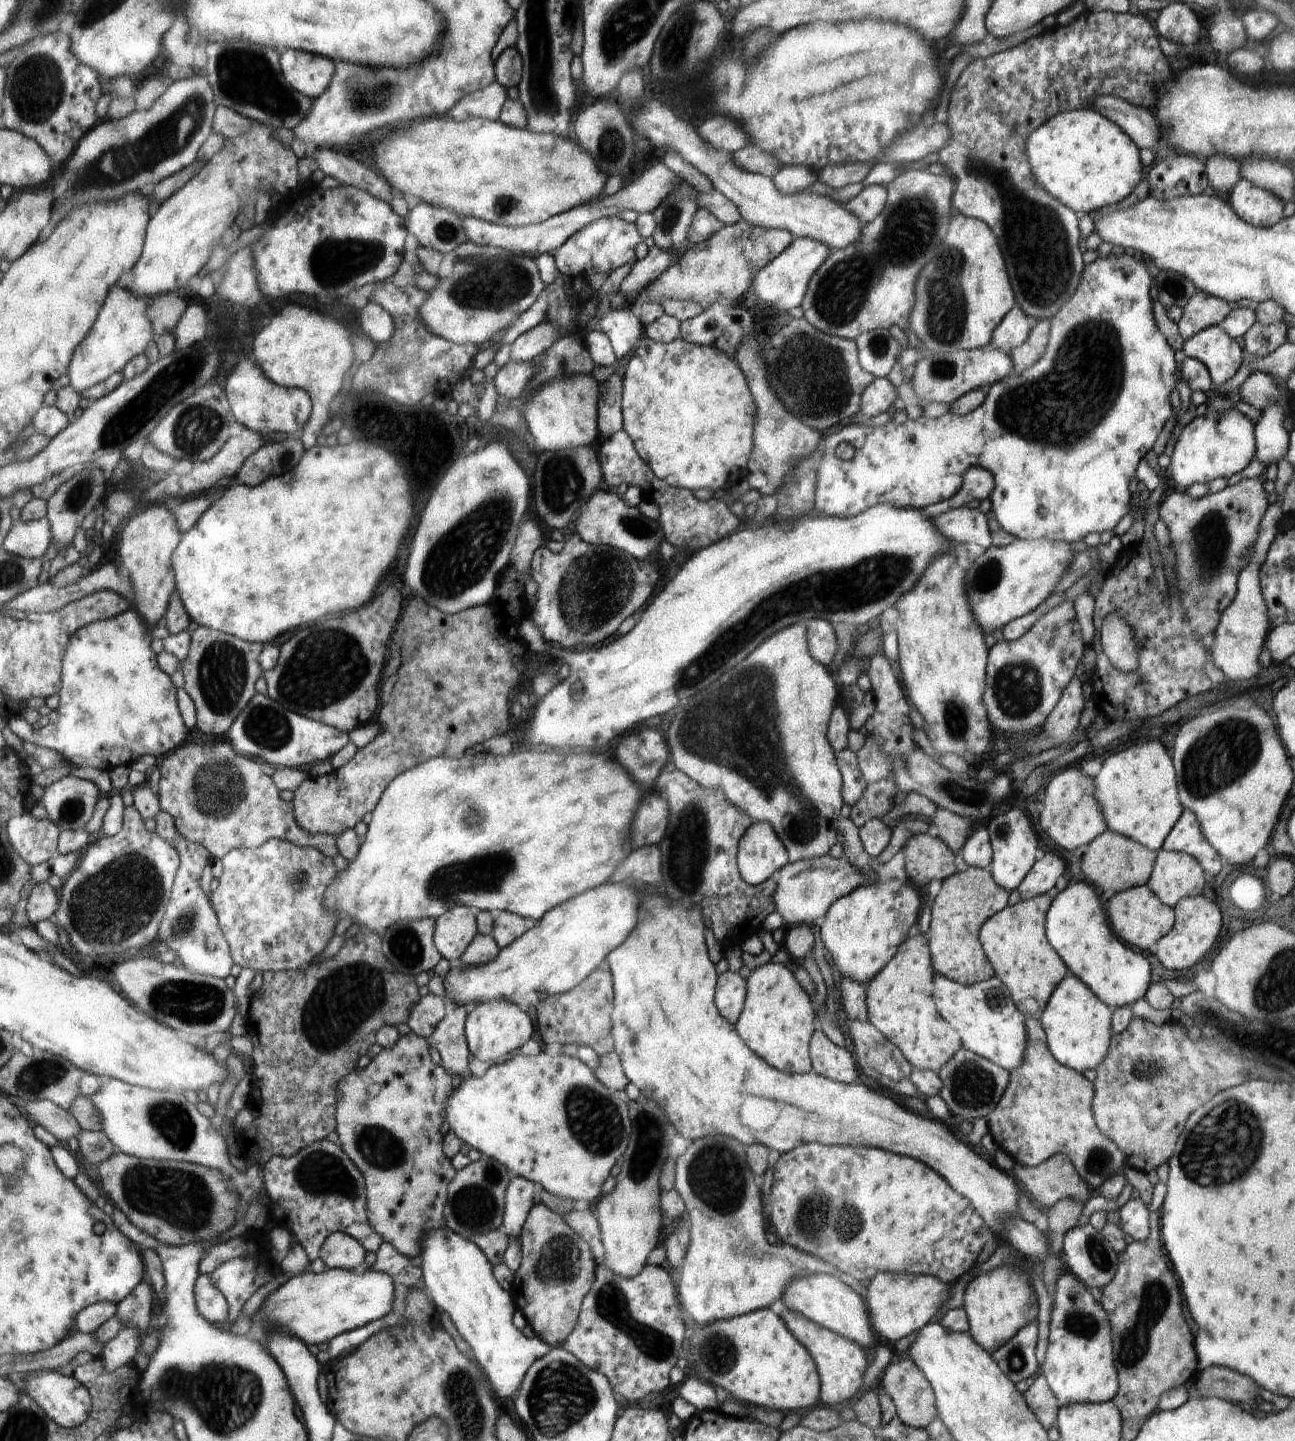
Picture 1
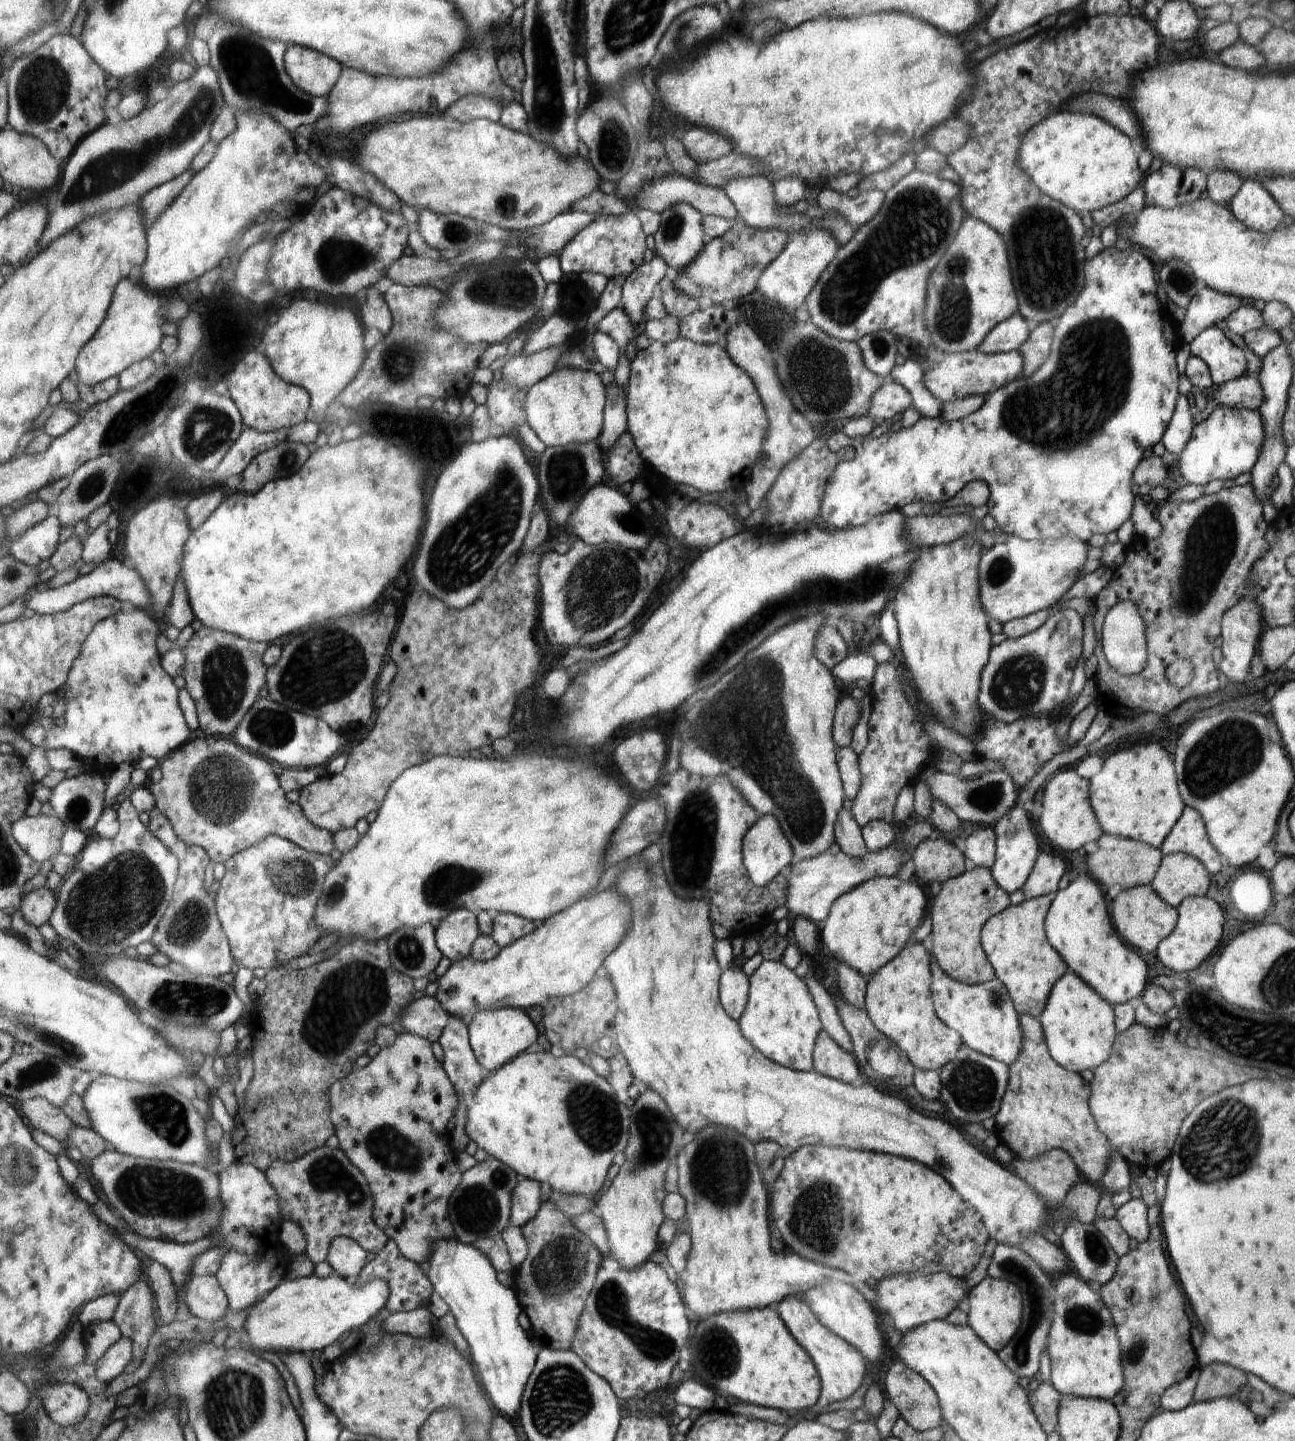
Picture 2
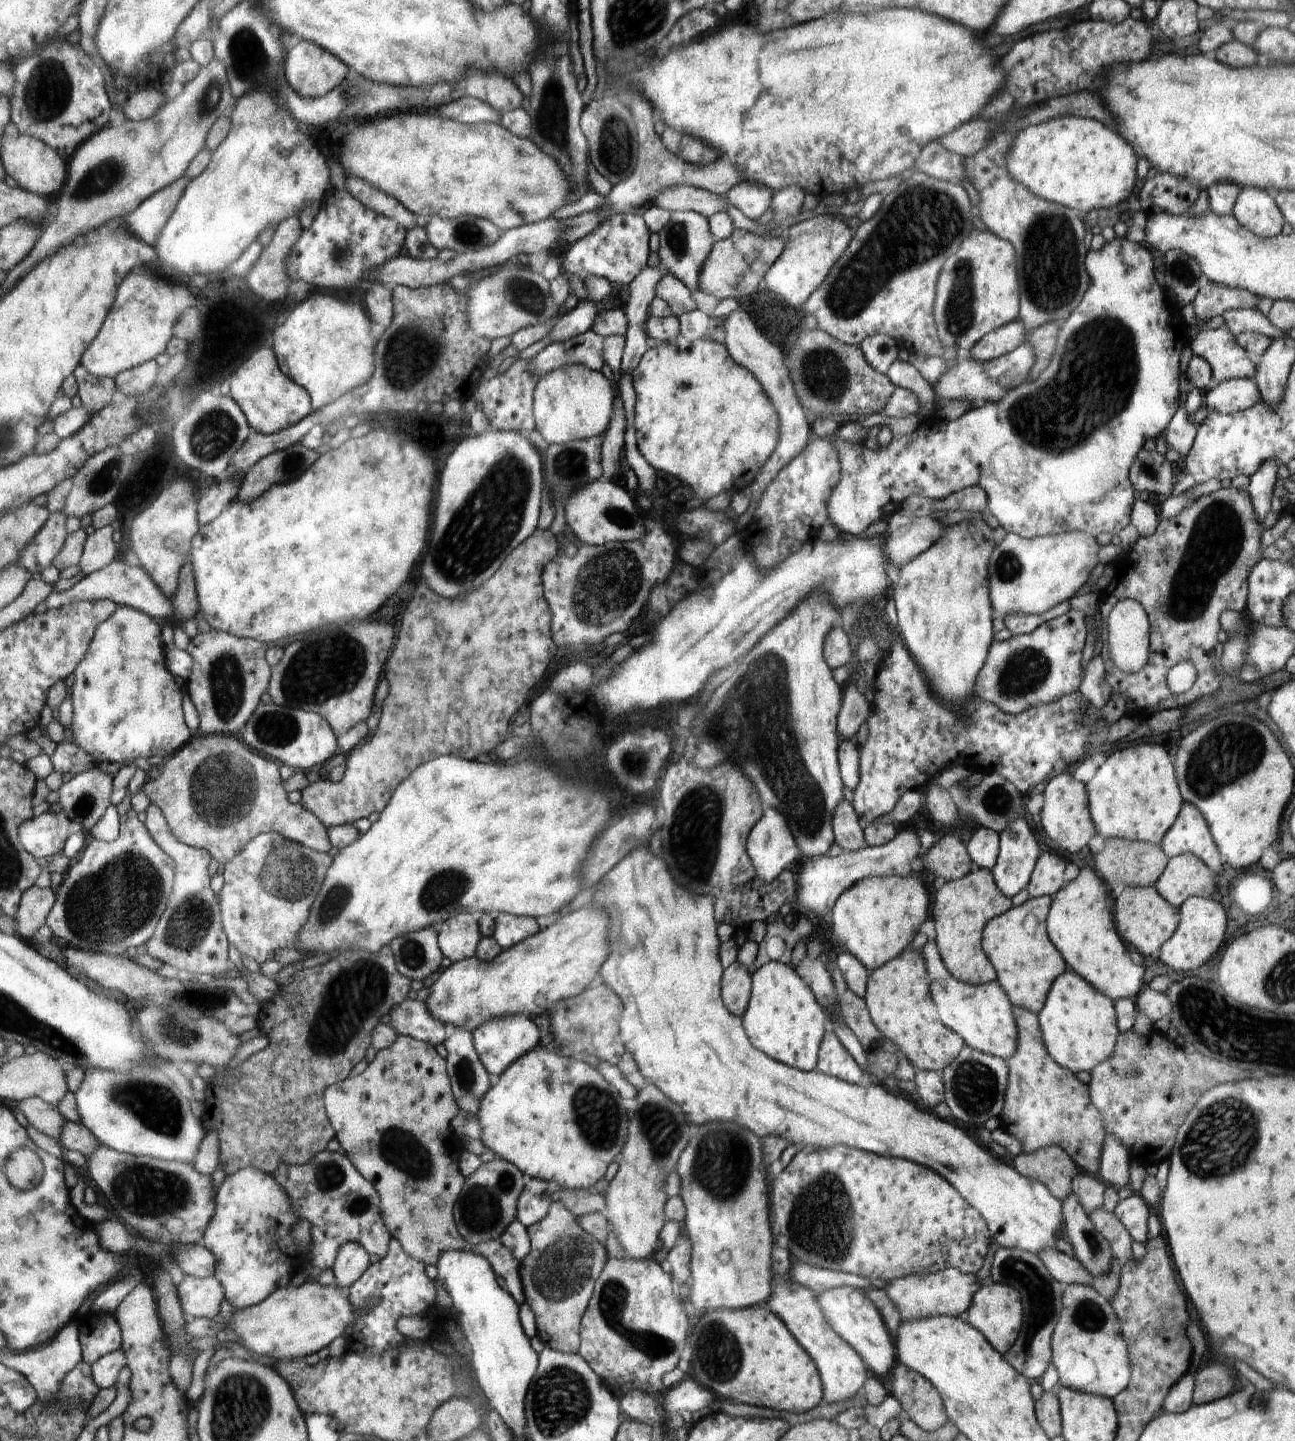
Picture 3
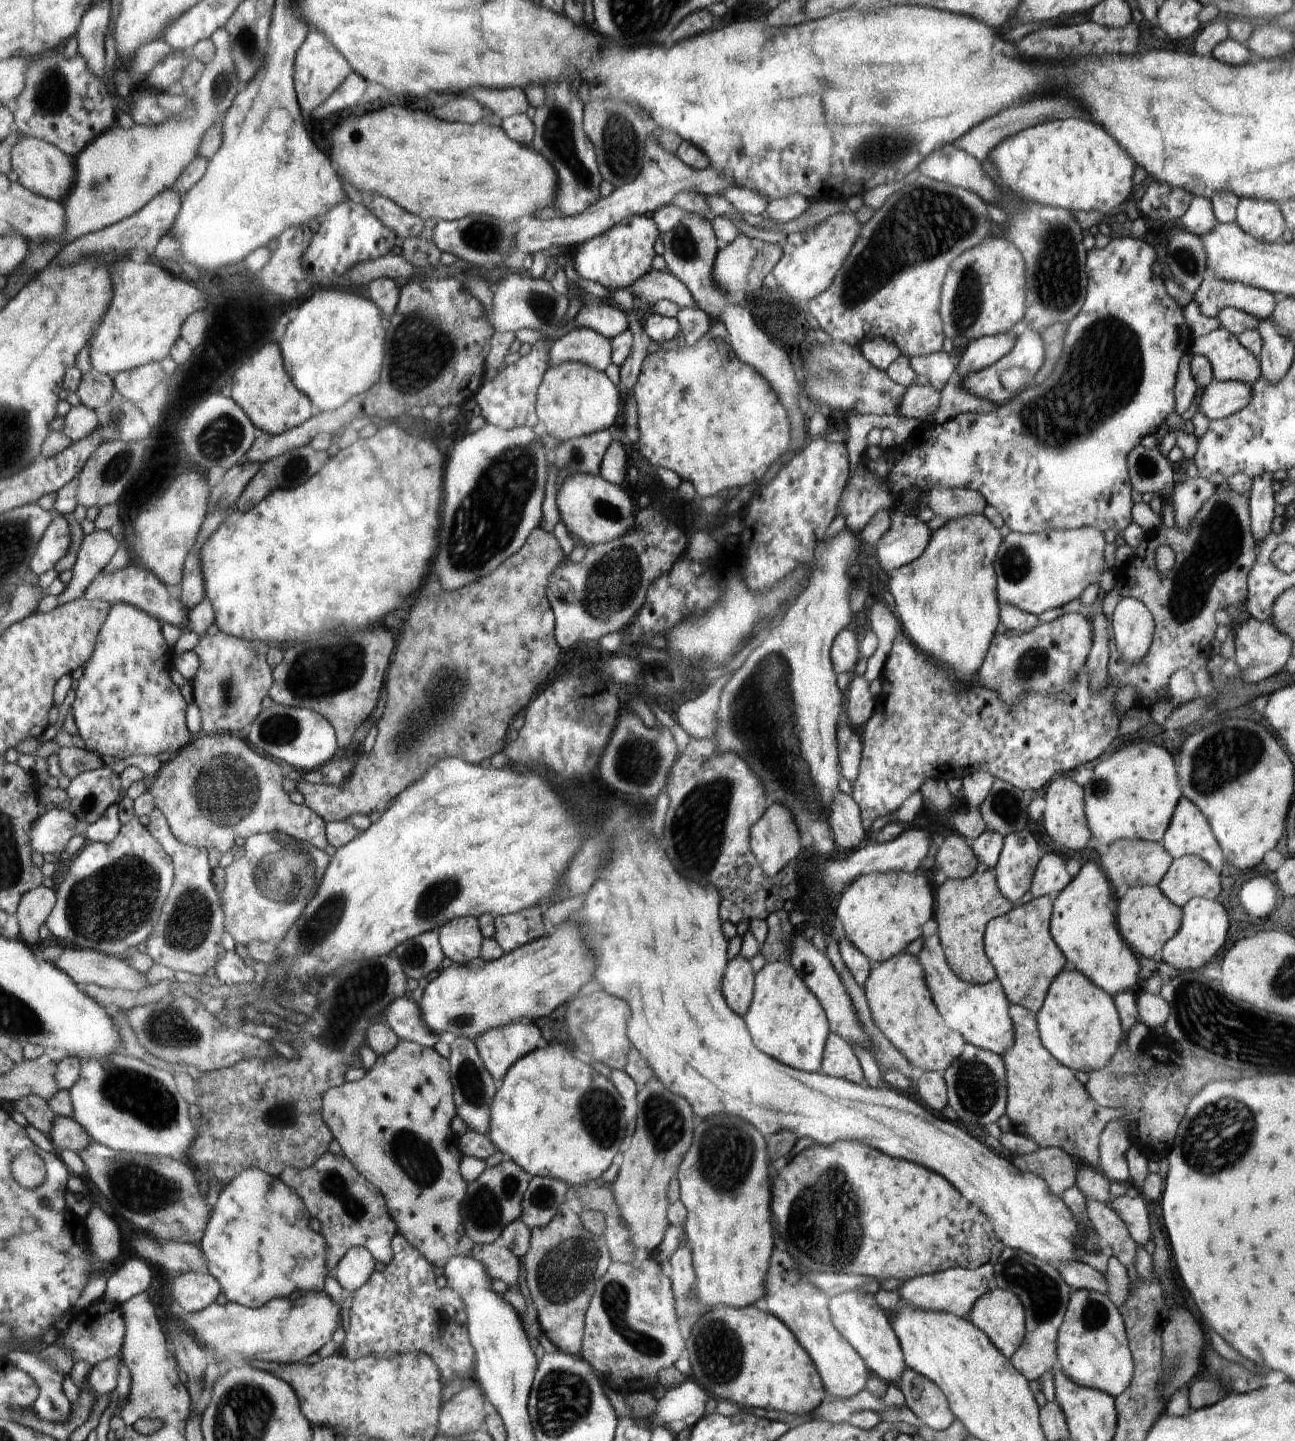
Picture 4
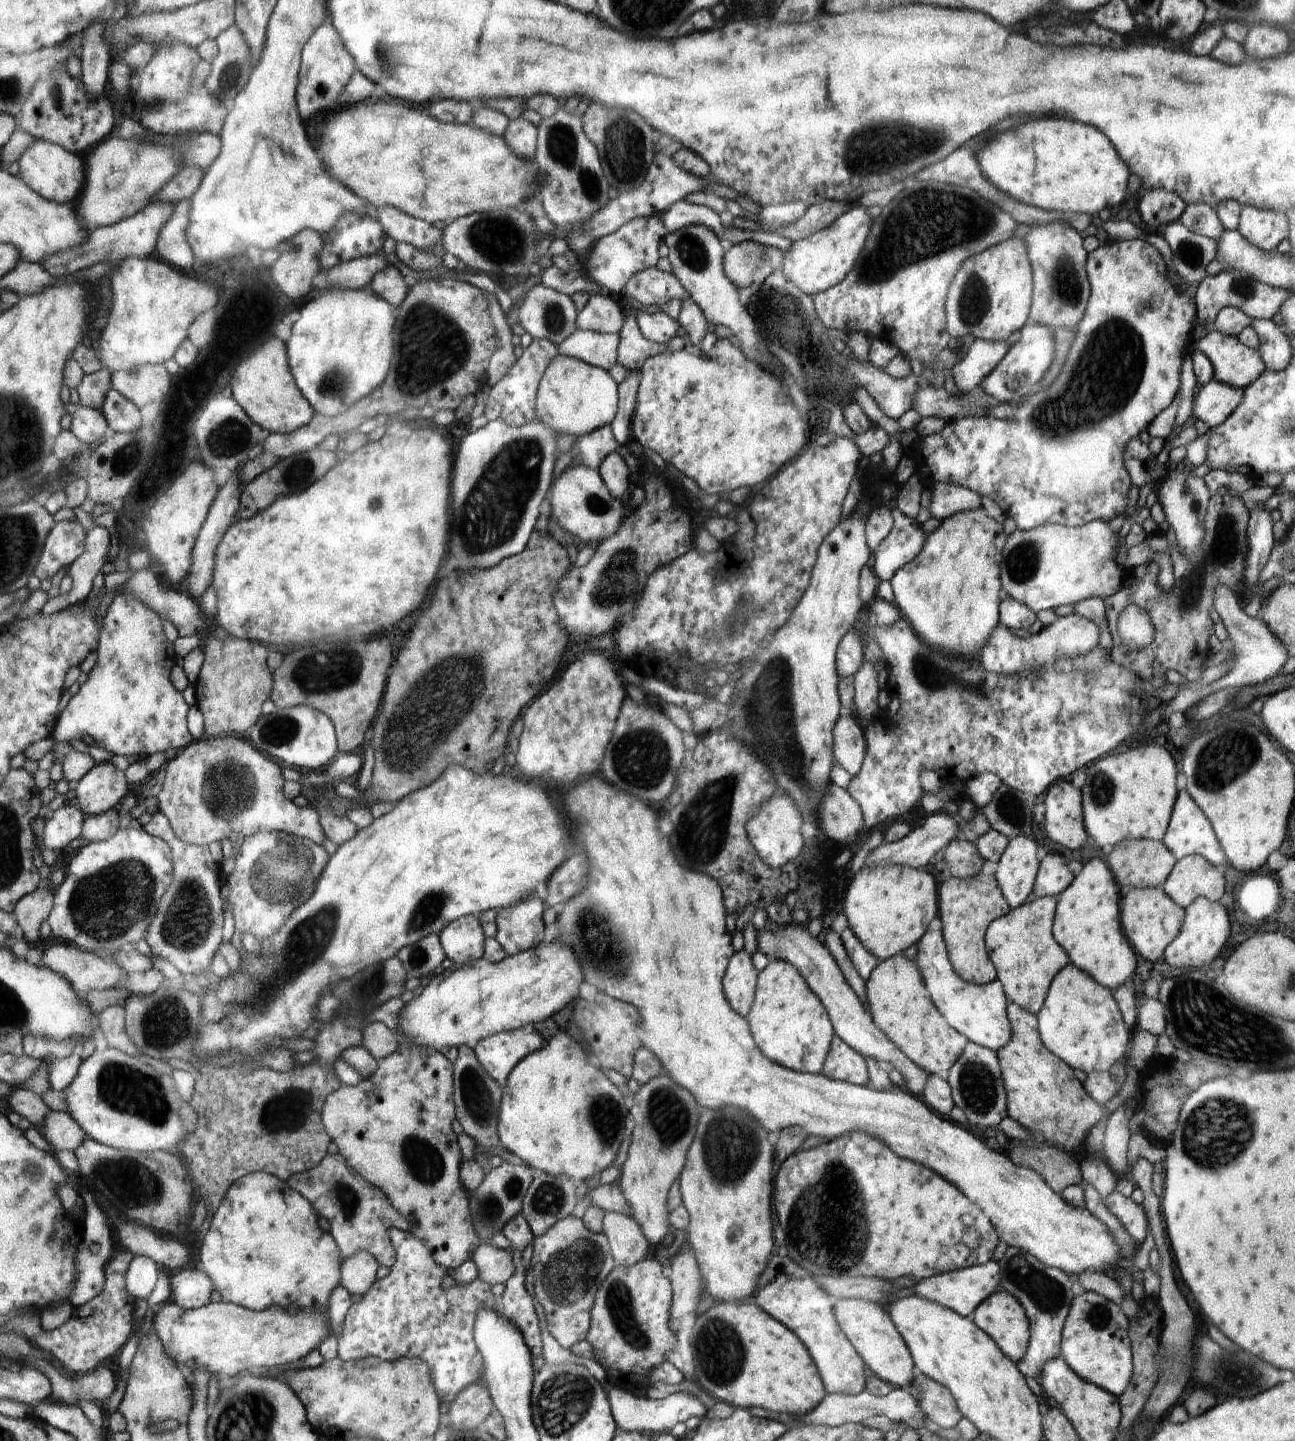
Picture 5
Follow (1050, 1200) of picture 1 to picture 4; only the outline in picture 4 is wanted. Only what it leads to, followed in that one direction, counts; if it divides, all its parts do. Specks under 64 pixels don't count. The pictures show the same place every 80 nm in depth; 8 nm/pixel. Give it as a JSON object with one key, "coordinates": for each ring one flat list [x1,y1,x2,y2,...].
{"coordinates":[[1039,1147,1029,1154,1013,1154,1009,1160,1022,1172,1028,1171,1038,1175,1046,1182,1054,1196,1059,1197,1067,1188,1075,1185,1077,1170,1080,1167,1064,1149,1056,1147]]}

